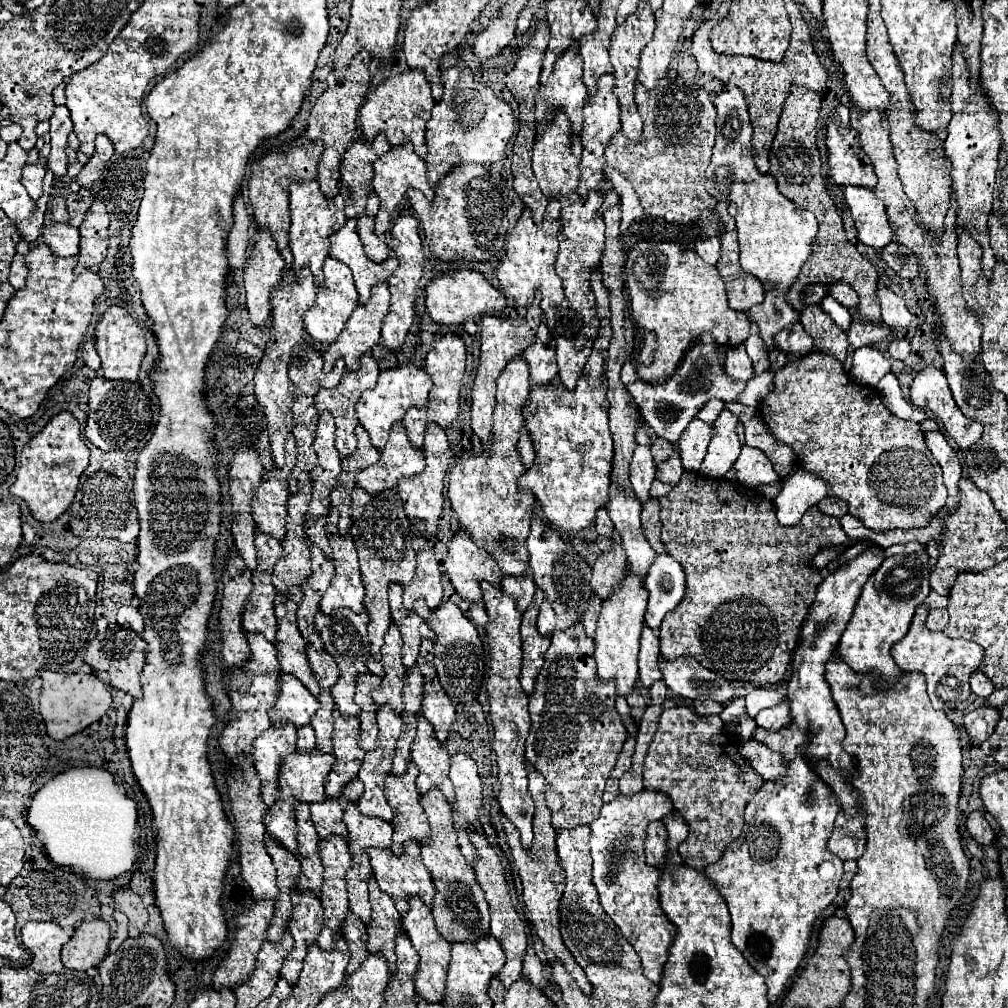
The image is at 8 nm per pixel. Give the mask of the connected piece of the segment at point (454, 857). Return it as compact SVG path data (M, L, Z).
M430 788L426 794L420 796L420 804L430 824L430 836L420 844L420 858L424 866L430 870L434 880L434 900L432 900L432 916L436 922L436 930L448 942L474 942L486 936L490 930L490 914L488 904L484 900L484 892L476 882L472 866L464 860L460 846L456 842L456 830L452 826L450 814L452 806L444 798L438 788Z

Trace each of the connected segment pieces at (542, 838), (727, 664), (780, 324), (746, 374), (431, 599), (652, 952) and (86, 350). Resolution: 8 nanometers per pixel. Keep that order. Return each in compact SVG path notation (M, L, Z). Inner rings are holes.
M528 762L526 764L526 772L528 772L528 790L534 798L534 804L536 804L536 810L534 810L534 820L532 820L532 830L534 830L534 842L530 848L524 848L522 842L520 842L520 834L516 828L512 828L512 822L508 822L508 818L502 814L500 820L502 820L502 828L506 832L506 842L510 846L510 852L514 856L514 864L518 868L518 874L520 874L520 880L522 880L522 900L526 904L526 908L530 910L530 920L538 932L538 936L542 938L542 942L554 952L554 956L564 964L564 968L572 974L572 978L578 982L578 986L584 990L584 992L590 992L590 982L584 974L584 970L576 964L574 956L568 952L568 948L564 946L562 942L562 936L560 936L560 898L562 898L562 892L564 892L564 872L562 872L562 866L560 866L560 860L558 860L558 854L556 854L556 848L554 848L554 838L556 838L556 830L552 828L550 824L550 810L544 802L544 776L538 774L534 770L534 766Z
M688 472L688 476L682 474L682 480L678 486L674 486L666 496L660 498L660 522L662 522L662 544L666 546L668 554L674 556L684 572L686 572L686 596L682 598L682 602L670 612L666 614L662 626L660 626L660 654L666 660L674 660L678 656L690 654L694 656L704 668L718 672L720 676L724 676L728 682L750 682L756 686L766 686L766 684L778 684L782 682L788 664L792 660L792 652L796 650L798 644L798 634L802 628L802 622L814 602L816 596L816 588L822 584L822 574L814 568L810 568L808 560L814 558L822 548L830 548L830 546L842 546L842 544L850 544L848 536L844 536L844 530L838 522L838 518L830 518L828 514L820 512L820 508L808 508L808 512L802 516L800 524L796 526L782 526L776 518L774 512L774 504L768 502L768 499L761 496L760 492L744 487L737 481L730 480L714 480L714 478L706 478L700 472Z
M726 84L724 90L716 94L714 106L718 110L716 144L712 150L712 160L706 168L706 188L710 188L710 194L728 196L728 200L732 200L738 206L736 232L738 232L742 268L754 274L758 280L768 280L776 286L772 292L766 292L762 304L752 306L748 310L750 318L760 328L762 340L766 342L768 348L772 348L774 334L798 322L798 312L786 302L786 292L798 280L802 264L812 252L812 242L818 232L818 222L816 216L812 216L808 210L798 208L794 202L790 202L786 196L780 194L774 176L758 172L752 158L752 142L750 142L752 124L748 118L744 92L734 84Z
M736 346L736 348L728 348L726 350L726 372L738 380L750 380L754 376L752 370L752 360L746 354L744 346Z
M414 576L412 582L404 586L404 608L412 610L416 598L424 598L430 608L436 608L442 602L440 576Z
M642 790L632 796L618 794L612 802L604 804L600 808L600 816L590 824L590 854L594 858L594 884L600 894L600 904L604 906L606 914L614 920L614 924L622 930L624 938L634 946L636 954L642 960L642 970L648 980L654 984L662 978L662 968L668 958L668 948L676 936L676 926L666 918L664 910L660 908L658 900L658 870L654 866L648 866L644 860L644 838L646 838L646 826L652 820L662 820L662 816L672 812L672 800L662 792Z
M90 338L90 340L86 340L82 344L82 358L84 358L84 362L86 362L88 368L100 372L100 356L98 356L98 352L94 348L94 338Z

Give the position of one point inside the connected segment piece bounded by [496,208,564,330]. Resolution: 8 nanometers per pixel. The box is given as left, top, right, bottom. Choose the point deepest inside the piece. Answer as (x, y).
(528, 265)

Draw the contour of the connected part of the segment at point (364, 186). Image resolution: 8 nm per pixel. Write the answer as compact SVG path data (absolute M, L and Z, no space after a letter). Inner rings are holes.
M378 134L374 140L356 138L346 150L340 164L340 174L342 174L344 186L348 188L348 198L346 198L348 218L358 218L364 212L366 198L372 192L370 188L372 164L378 156L386 154L388 150L390 150L390 144L384 134Z

